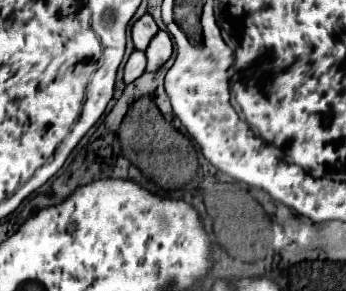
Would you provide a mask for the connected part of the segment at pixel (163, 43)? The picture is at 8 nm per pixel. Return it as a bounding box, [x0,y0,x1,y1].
[145,30,173,72]

